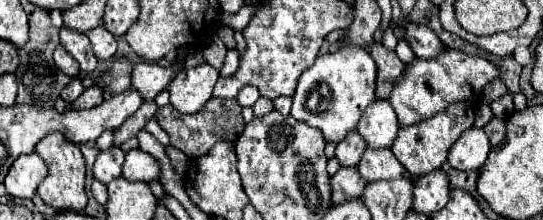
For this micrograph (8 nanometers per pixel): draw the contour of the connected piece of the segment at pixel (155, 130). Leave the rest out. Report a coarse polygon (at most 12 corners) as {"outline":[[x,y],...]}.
{"outline":[[154,118],[148,122],[150,132],[162,146],[168,146],[168,134]]}

